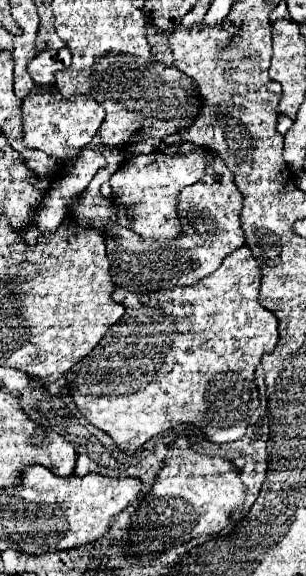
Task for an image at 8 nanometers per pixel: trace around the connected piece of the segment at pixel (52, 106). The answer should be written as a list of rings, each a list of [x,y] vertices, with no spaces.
[[[35,85],[29,93],[29,97],[23,99],[23,133],[25,133],[23,141],[27,147],[41,149],[51,157],[57,157],[59,163],[71,163],[71,159],[75,159],[77,153],[93,141],[103,119],[105,119],[105,109],[101,103],[93,101],[93,97],[73,95],[69,99],[65,99],[65,97],[61,97],[61,93],[57,91],[55,85]]]

